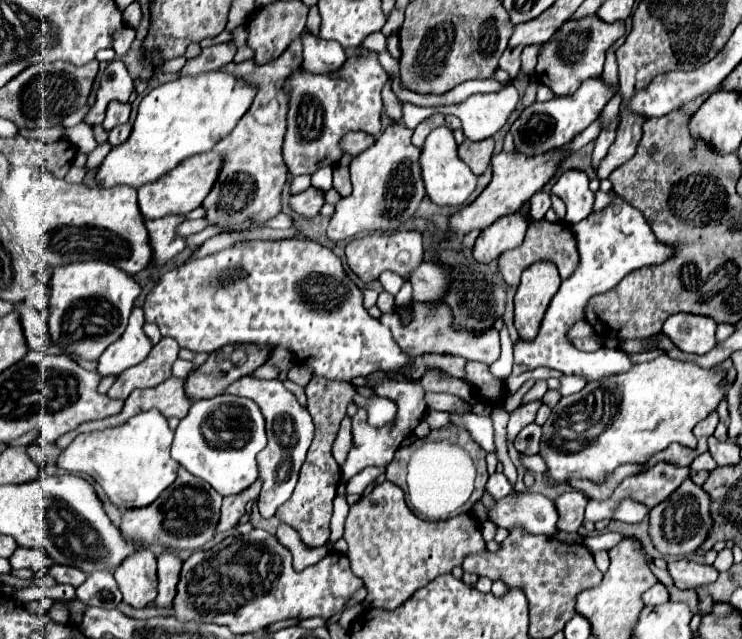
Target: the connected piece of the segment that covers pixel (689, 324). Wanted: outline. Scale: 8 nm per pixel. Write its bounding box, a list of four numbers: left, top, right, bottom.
[662,313,718,355]

